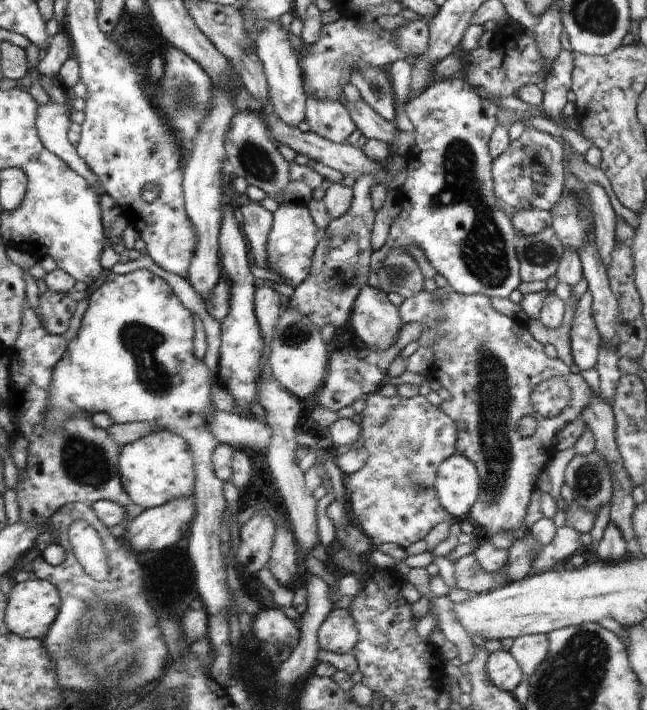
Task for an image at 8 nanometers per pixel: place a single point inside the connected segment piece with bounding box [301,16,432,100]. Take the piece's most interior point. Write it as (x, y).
(327, 66)

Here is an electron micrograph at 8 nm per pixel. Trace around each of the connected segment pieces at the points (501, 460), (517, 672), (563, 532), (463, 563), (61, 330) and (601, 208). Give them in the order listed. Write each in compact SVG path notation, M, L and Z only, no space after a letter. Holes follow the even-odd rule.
M449 288L439 291L446 293L446 300L442 302L440 297L436 298L424 289L420 294L414 294L405 298L404 302L397 306L400 318L404 323L418 322L424 326L422 336L415 344L419 346L430 346L434 352L434 362L430 368L429 378L440 382L451 394L449 400L440 404L440 410L454 422L457 430L456 450L457 453L471 460L476 467L480 488L478 498L469 510L467 518L486 530L486 538L496 536L498 532L512 532L514 542L524 538L529 530L524 524L526 508L532 492L540 486L544 475L545 467L549 464L552 454L555 451L555 436L572 420L581 415L586 404L590 402L590 390L588 383L578 373L572 373L570 368L558 357L548 358L544 354L544 347L532 334L531 328L523 326L519 321L508 318L500 312L496 312L492 306L491 298L483 294L472 294L464 296L450 290ZM549 378L560 378L570 388L570 404L552 418L544 418L532 408L530 394L532 388L538 386L543 380ZM524 416L532 416L536 420L536 434L534 436L519 436L518 420Z
M505 649L489 653L486 670L490 682L496 688L511 693L524 677L518 662Z
M570 526L558 527L556 535L550 544L543 545L532 562L531 574L540 574L552 570L557 562L566 560L566 558L574 558L574 552L582 546L580 536L582 533Z
M474 553L461 557L453 564L456 586L460 590L466 590L471 595L493 591L506 582L506 576L502 574L501 570L498 572L482 570Z
M45 290L38 298L38 313L44 330L51 335L67 336L70 318L76 310L77 302L70 298L68 292L50 292Z
M587 184L588 194L590 194L590 210L596 222L596 236L595 243L597 246L598 256L604 264L604 268L608 268L610 264L610 254L616 248L617 242L615 239L615 228L617 214L610 205L608 195L602 186L598 184Z

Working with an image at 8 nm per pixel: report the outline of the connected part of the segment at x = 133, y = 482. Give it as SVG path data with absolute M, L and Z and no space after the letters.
M164 430L150 432L123 446L118 456L118 474L131 502L144 510L178 498L188 498L193 494L196 482L190 446L182 436Z

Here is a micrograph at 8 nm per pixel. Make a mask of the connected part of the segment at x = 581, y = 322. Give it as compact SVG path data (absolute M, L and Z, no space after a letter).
M589 290L584 292L576 306L574 320L570 326L570 344L573 362L580 370L596 366L601 338L592 320L592 294Z

